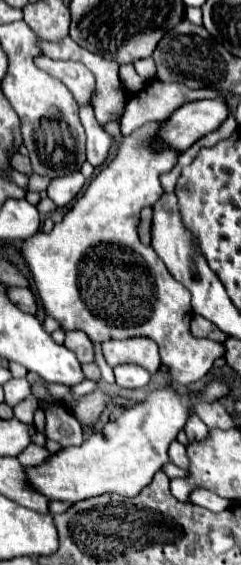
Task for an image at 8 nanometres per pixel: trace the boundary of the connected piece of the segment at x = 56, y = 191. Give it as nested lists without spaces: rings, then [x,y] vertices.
[[[81,172],[77,174],[67,174],[65,178],[55,178],[51,180],[51,184],[47,186],[47,196],[59,206],[67,206],[75,196],[77,192],[83,188],[85,184],[85,176]]]

